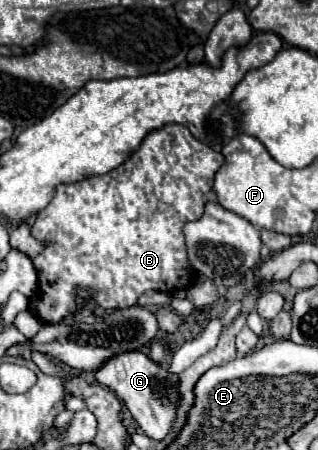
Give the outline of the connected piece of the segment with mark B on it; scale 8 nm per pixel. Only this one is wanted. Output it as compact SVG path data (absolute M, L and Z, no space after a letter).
M165 125L151 131L141 147L121 167L105 175L91 175L77 183L63 183L57 187L51 203L37 215L31 233L37 239L49 239L53 245L45 247L41 255L33 259L39 275L39 289L31 297L31 309L45 323L59 323L67 319L75 309L75 285L81 289L97 289L93 301L105 309L125 309L137 303L137 297L149 289L173 293L191 285L191 269L187 263L187 251L181 227L187 221L195 221L203 213L207 201L215 201L213 177L223 165L223 155L191 137L183 125Z

